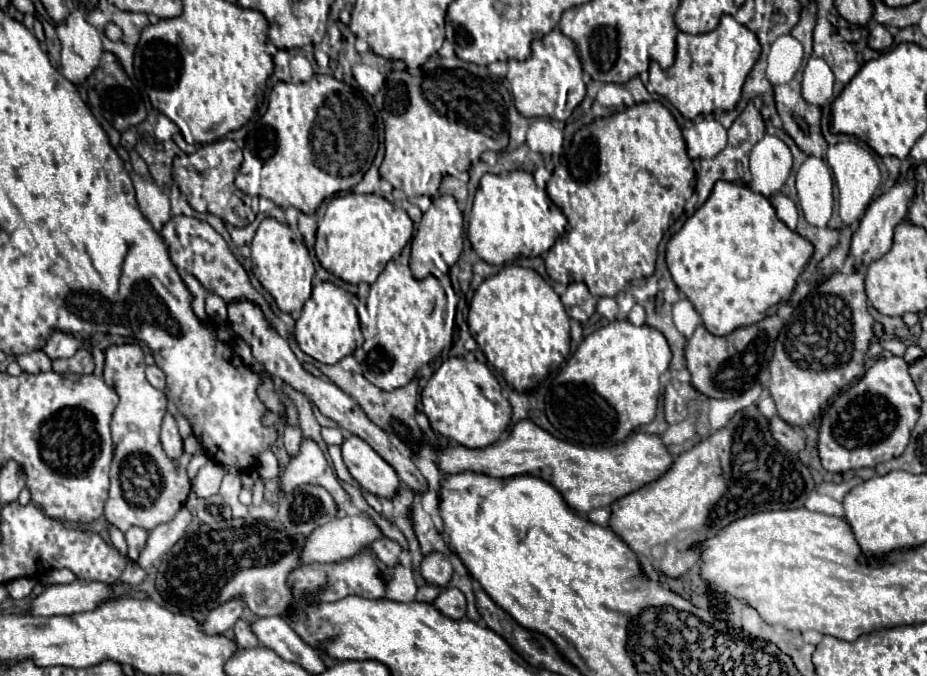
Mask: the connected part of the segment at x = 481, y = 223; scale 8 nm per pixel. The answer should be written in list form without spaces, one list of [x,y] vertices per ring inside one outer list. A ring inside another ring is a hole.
[[[514,170],[508,176],[484,174],[474,196],[474,208],[470,214],[468,238],[472,248],[488,264],[506,264],[518,256],[542,256],[550,250],[556,238],[566,228],[566,216],[548,198],[546,190],[538,188],[534,176],[524,170]]]

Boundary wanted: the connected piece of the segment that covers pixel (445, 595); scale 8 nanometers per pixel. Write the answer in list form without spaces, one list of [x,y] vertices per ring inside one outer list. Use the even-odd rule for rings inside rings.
[[[446,588],[434,600],[434,606],[448,618],[462,618],[466,614],[466,598],[458,588]]]

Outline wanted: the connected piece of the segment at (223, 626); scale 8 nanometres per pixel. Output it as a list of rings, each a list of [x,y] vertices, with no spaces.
[[[230,600],[226,604],[220,604],[218,608],[214,608],[206,620],[202,622],[202,630],[206,634],[222,634],[226,632],[228,628],[234,626],[234,622],[242,616],[242,610],[244,610],[244,602],[242,600]]]

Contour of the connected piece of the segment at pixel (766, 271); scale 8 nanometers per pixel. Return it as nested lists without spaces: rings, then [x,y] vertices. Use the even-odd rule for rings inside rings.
[[[718,180],[710,198],[684,222],[666,244],[666,264],[680,292],[694,304],[710,334],[726,336],[740,326],[750,326],[766,316],[770,306],[780,304],[796,286],[800,272],[814,248],[800,234],[792,232],[772,208],[770,200],[744,184]]]

